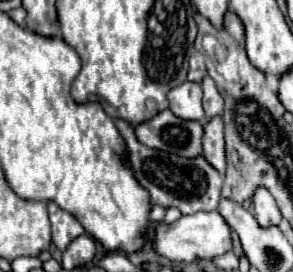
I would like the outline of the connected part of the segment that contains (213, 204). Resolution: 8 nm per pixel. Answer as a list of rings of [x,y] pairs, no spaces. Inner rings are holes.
[[[115,120],[115,124],[117,124],[121,136],[127,142],[127,150],[131,154],[131,166],[135,170],[137,180],[151,194],[151,204],[161,204],[163,208],[175,206],[183,214],[195,214],[195,212],[201,212],[201,210],[205,210],[205,212],[217,210],[219,198],[221,198],[223,178],[221,178],[221,174],[215,174],[215,168],[203,156],[199,156],[199,158],[179,158],[175,154],[167,154],[167,152],[161,152],[161,150],[147,148],[137,140],[135,130],[129,122]]]

